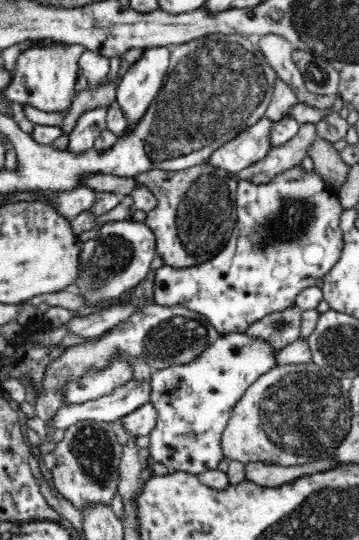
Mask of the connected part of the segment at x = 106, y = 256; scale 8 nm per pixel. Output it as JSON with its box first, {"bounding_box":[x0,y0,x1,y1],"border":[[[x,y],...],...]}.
{"bounding_box":[73,218,155,313],"border":[[[126,218],[103,225],[94,238],[82,242],[79,252],[79,268],[73,284],[77,294],[83,298],[80,310],[83,313],[99,311],[123,294],[129,294],[147,276],[154,258],[155,235],[145,223],[128,221]]]}

